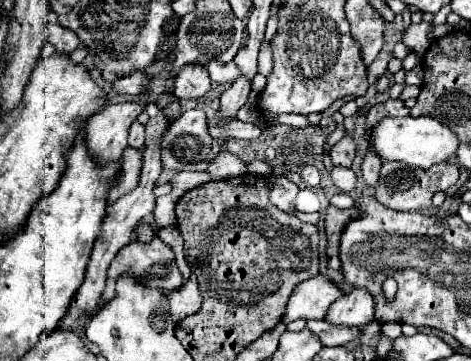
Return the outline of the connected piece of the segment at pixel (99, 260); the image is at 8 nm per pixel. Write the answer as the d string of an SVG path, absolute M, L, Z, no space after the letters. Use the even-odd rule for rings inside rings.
M158 113L156 117L150 117L150 121L146 123L146 147L144 147L144 159L142 159L142 169L140 169L140 181L138 181L136 189L132 189L130 193L122 195L118 201L114 201L106 209L106 219L102 223L102 233L100 233L100 237L94 243L92 257L90 257L90 263L86 267L84 283L80 285L80 289L78 289L78 293L74 297L74 303L72 303L74 307L72 307L72 311L68 313L68 317L64 321L64 329L70 329L72 331L76 325L88 323L88 319L90 319L88 311L98 303L98 295L102 295L102 289L106 285L106 271L110 267L110 261L116 257L116 253L124 245L128 245L132 241L132 229L134 229L134 225L142 217L146 217L146 215L150 215L154 211L156 197L154 197L152 189L154 189L154 185L156 185L162 169L164 169L162 167L162 161L160 161L160 151L162 151L160 143L162 143L162 137L164 137L166 131L168 131L168 117L164 113Z

